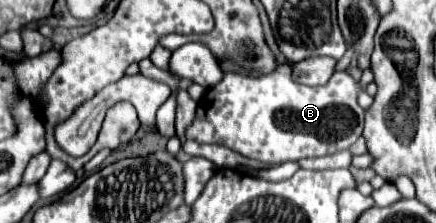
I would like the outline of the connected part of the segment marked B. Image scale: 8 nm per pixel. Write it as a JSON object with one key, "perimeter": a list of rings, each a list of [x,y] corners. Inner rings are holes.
{"perimeter":[[[289,63],[279,65],[265,75],[241,75],[227,71],[223,79],[206,92],[203,103],[197,107],[195,121],[187,129],[187,139],[199,143],[225,145],[247,159],[279,165],[285,161],[299,161],[305,157],[321,157],[351,147],[363,133],[363,109],[357,103],[361,83],[347,71],[337,71],[327,87],[309,87],[293,81],[293,67]]]}

